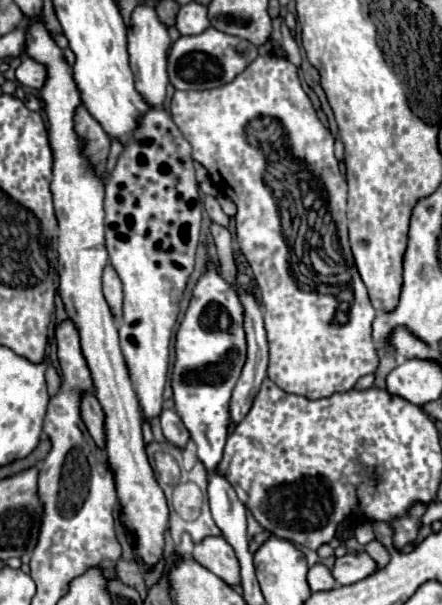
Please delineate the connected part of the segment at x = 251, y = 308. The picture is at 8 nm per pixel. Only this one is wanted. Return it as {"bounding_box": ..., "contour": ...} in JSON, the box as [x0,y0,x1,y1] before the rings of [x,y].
{"bounding_box":[229,295,269,433],"contour":[[[241,295],[241,305],[245,307],[247,363],[233,389],[233,397],[231,397],[233,425],[229,427],[229,433],[249,413],[259,393],[259,387],[267,377],[267,363],[269,363],[269,345],[267,345],[267,335],[263,327],[263,313],[251,295]]]}

